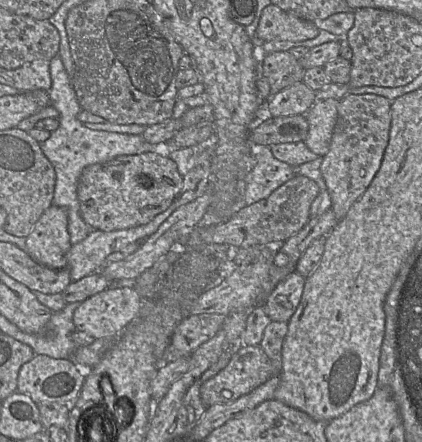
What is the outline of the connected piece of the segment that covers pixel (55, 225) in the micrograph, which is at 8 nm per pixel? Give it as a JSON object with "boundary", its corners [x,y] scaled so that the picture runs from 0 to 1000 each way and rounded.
{"boundary":[[[123,462],[102,480],[59,541],[59,568],[85,593],[123,609],[159,604],[171,552],[156,473]]]}

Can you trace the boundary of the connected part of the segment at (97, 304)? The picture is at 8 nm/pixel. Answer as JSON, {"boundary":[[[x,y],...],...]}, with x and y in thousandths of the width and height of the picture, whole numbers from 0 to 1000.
{"boundary":[[[258,649],[192,683],[173,713],[180,749],[201,751],[225,767],[275,767],[336,708],[339,681],[318,649]]]}

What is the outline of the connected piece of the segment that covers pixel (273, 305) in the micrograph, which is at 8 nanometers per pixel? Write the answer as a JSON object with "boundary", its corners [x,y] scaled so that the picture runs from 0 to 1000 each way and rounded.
{"boundary":[[[694,613],[649,649],[623,688],[640,726],[685,729],[713,679],[723,631]]]}

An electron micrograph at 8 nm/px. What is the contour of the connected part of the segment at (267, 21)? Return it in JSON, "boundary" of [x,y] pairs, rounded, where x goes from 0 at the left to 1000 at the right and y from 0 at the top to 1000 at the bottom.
{"boundary":[[[640,7],[621,25],[604,86],[609,95],[720,93],[746,86],[754,75],[742,48],[711,43]]]}

